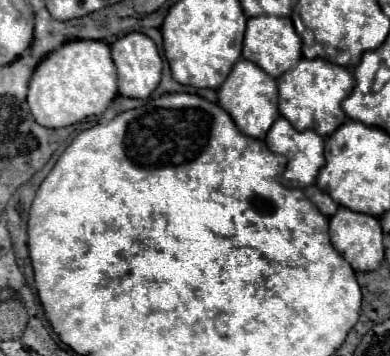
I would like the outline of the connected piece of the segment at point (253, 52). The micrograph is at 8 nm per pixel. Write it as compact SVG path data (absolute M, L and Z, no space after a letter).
M278 16L248 18L242 58L258 64L262 70L266 70L274 78L284 74L286 70L290 70L302 58L302 40L300 40L292 20L290 18L278 18Z

